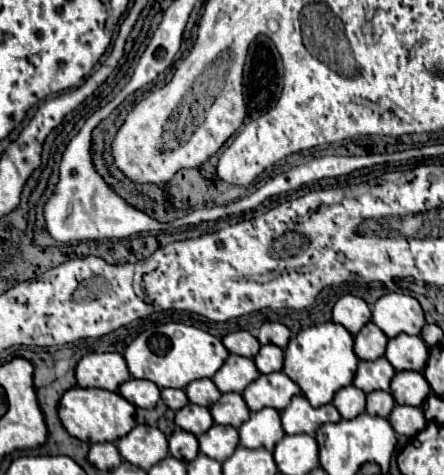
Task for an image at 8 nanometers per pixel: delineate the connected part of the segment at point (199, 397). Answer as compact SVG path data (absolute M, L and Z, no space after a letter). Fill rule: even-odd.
M211 378L193 380L193 382L185 388L185 394L187 394L187 398L189 398L193 404L199 404L199 406L211 406L211 404L215 404L215 402L221 398L221 392L217 390L217 386L213 384Z

